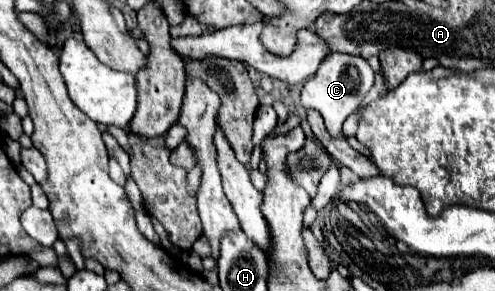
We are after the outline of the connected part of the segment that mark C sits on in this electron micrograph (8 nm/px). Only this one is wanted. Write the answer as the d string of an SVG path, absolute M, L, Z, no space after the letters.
M333 53L325 63L321 63L321 71L309 79L301 91L301 105L313 107L325 119L325 127L331 137L341 137L343 121L357 111L367 91L373 87L373 69L363 57L347 55L347 53Z

